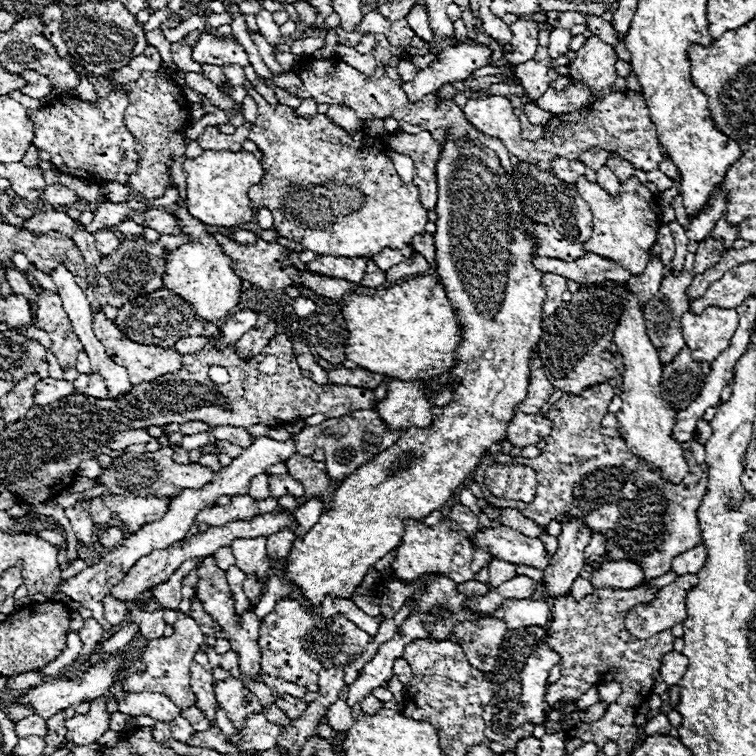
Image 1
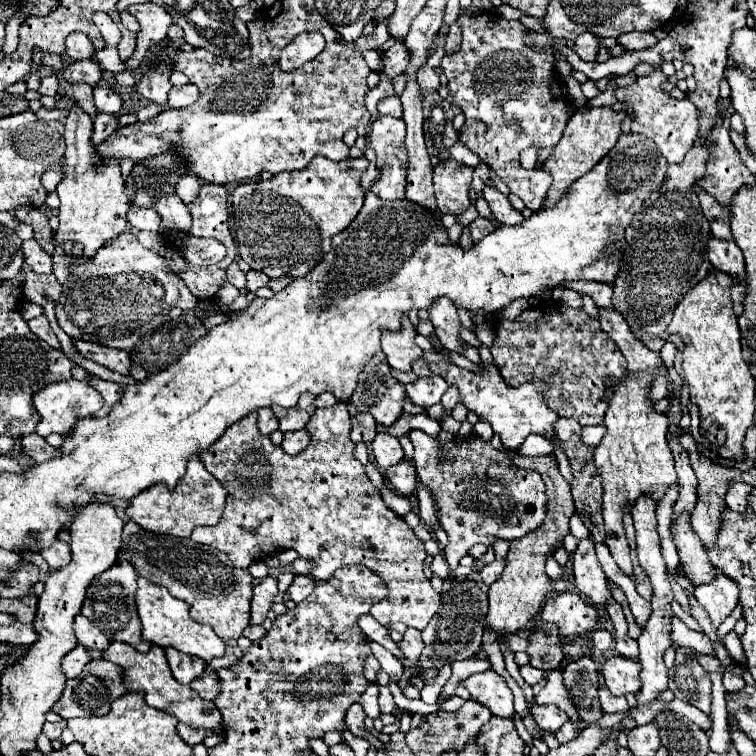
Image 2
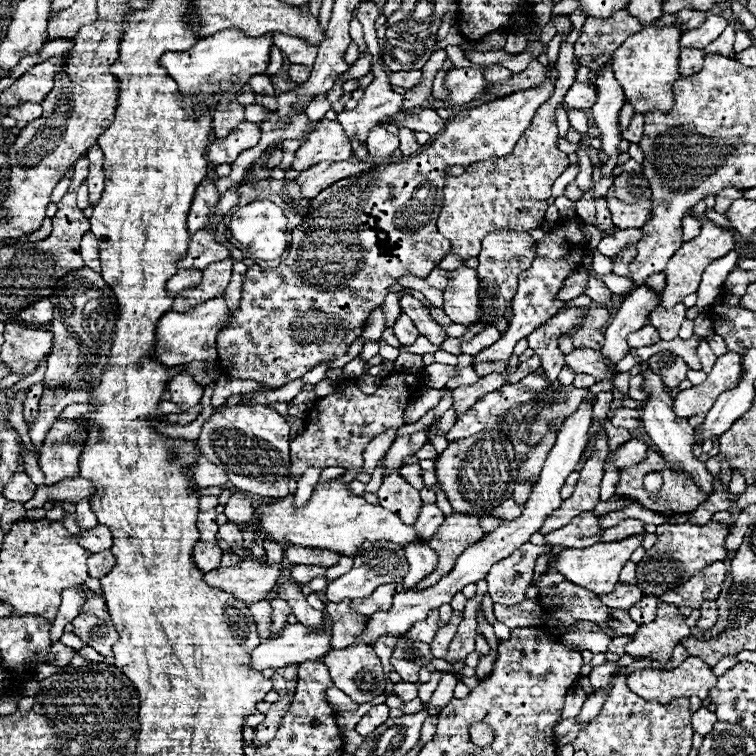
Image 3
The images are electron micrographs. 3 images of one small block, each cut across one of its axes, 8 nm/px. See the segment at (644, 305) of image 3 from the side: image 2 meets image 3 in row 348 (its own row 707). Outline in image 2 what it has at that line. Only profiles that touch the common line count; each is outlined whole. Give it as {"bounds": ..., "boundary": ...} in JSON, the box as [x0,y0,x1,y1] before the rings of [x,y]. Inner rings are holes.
{"bounds":[598,686,628,714],"boundary":[[[606,686],[598,688],[598,702],[602,706],[604,712],[612,714],[612,712],[626,712],[628,710],[628,702],[624,696],[614,696],[612,692],[608,692]]]}

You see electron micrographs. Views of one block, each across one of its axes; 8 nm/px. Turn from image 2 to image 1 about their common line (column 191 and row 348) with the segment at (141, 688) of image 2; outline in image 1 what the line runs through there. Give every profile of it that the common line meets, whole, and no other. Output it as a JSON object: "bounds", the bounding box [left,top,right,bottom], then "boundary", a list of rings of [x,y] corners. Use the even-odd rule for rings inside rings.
{"bounds":[682,308,738,362],"boundary":[[[706,308],[702,314],[686,312],[682,316],[682,336],[696,362],[712,362],[724,348],[738,326],[734,308]]]}

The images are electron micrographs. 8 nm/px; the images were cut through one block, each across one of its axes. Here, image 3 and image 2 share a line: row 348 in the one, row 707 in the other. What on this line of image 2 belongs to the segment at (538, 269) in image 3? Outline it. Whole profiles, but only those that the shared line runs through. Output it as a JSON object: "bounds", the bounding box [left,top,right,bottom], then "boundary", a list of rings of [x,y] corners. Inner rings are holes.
{"bounds":[464,670,514,718],"boundary":[[[494,670],[468,676],[464,686],[468,688],[470,698],[478,704],[484,704],[494,716],[500,716],[500,718],[514,716],[512,690],[506,686],[504,678],[498,676]]]}

